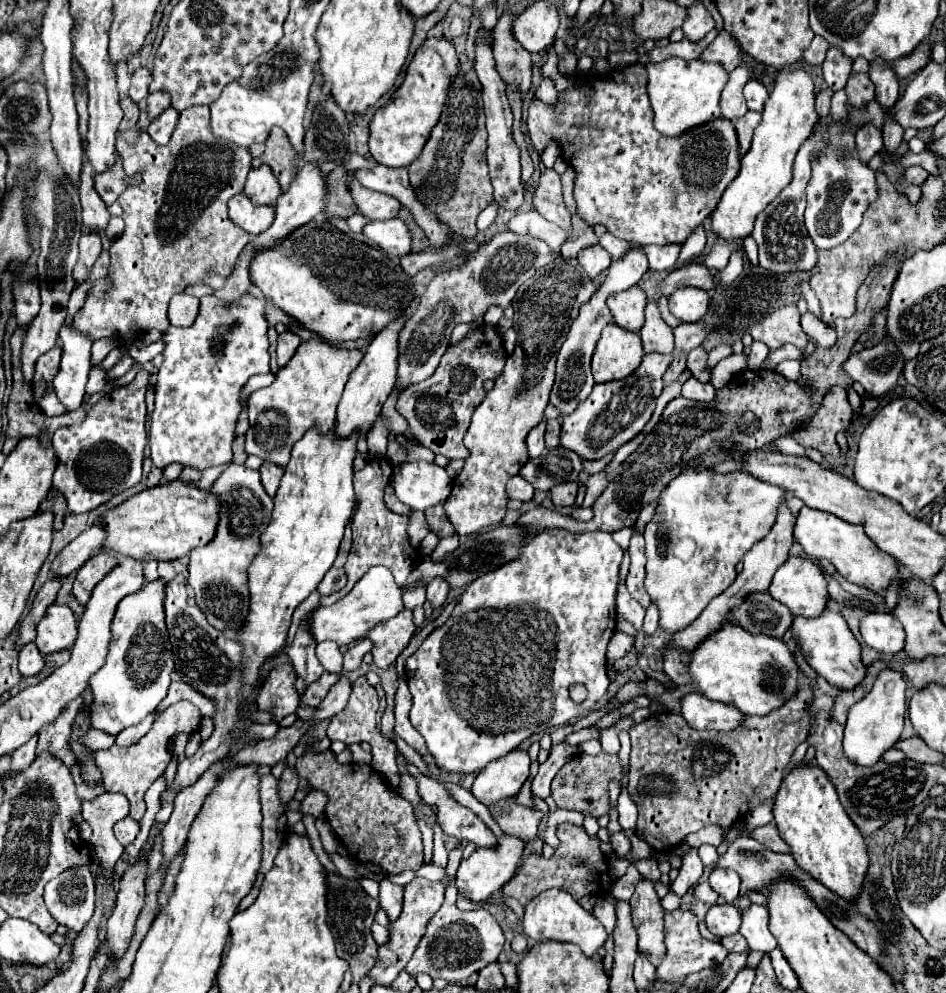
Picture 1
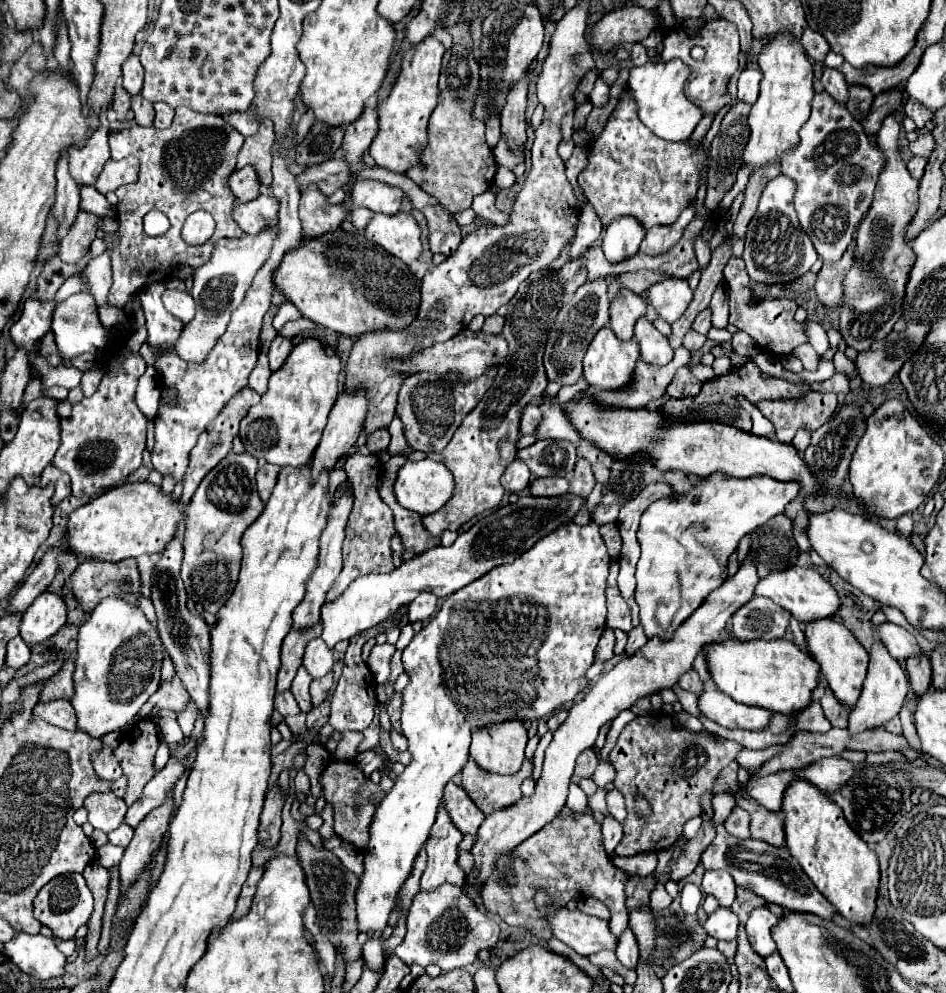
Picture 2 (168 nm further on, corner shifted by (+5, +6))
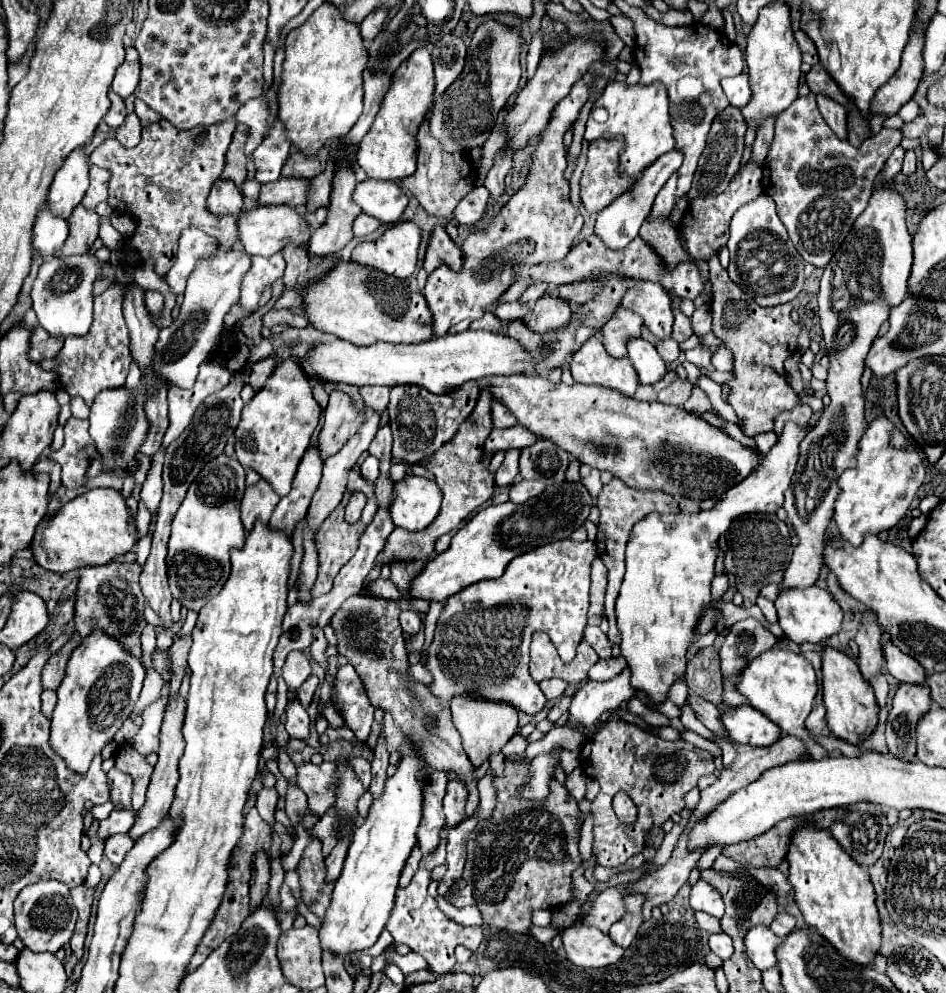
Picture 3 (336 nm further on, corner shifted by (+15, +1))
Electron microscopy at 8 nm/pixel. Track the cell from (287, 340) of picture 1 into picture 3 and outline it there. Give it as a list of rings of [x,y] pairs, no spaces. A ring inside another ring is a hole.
[[[267,357],[267,359],[261,359],[261,361],[257,361],[257,363],[251,365],[249,383],[251,383],[251,387],[253,387],[255,391],[259,391],[259,389],[265,385],[267,377],[269,377],[269,375],[273,373],[273,369],[275,369],[275,363],[277,363],[275,357]]]

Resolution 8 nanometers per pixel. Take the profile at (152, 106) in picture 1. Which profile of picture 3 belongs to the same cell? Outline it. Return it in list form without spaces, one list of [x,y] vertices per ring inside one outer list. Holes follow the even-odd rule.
[[[129,113],[125,123],[115,131],[115,137],[117,137],[117,141],[121,141],[121,145],[135,147],[141,141],[141,129],[143,127],[139,123],[139,117],[135,113]]]

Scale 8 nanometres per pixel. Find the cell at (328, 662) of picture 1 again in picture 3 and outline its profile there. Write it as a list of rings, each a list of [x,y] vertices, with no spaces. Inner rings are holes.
[[[299,649],[289,653],[283,665],[283,679],[289,685],[289,689],[299,689],[309,675],[311,675],[311,663],[305,657],[305,653]]]

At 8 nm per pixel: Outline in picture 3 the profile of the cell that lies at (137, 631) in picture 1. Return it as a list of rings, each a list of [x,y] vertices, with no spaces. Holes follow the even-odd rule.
[[[95,627],[71,653],[67,675],[57,689],[57,705],[51,719],[51,745],[69,769],[85,773],[93,755],[99,753],[129,717],[145,679],[145,669],[121,641]]]

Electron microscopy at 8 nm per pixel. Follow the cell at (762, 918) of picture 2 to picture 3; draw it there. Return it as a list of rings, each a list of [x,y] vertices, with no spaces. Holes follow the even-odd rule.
[[[755,925],[745,933],[745,953],[761,971],[777,965],[775,949],[779,943],[781,939],[765,925]]]

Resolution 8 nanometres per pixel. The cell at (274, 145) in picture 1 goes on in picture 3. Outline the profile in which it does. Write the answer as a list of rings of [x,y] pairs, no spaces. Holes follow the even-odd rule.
[[[239,125],[235,129],[233,141],[229,145],[229,153],[225,157],[225,169],[221,179],[231,179],[237,187],[241,187],[247,181],[247,155],[245,155],[245,143],[247,143],[249,129],[245,125]]]

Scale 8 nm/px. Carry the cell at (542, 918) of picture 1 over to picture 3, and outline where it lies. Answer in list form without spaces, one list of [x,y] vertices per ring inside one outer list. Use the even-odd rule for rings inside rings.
[[[575,923],[561,933],[561,939],[567,959],[577,967],[607,967],[623,957],[623,949],[593,925]]]

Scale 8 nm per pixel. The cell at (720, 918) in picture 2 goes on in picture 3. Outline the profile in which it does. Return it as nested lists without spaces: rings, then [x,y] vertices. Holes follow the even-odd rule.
[[[723,931],[709,935],[709,947],[711,947],[711,951],[713,951],[717,957],[721,957],[721,959],[727,959],[727,957],[733,953],[731,937],[729,937],[727,933],[723,933]]]

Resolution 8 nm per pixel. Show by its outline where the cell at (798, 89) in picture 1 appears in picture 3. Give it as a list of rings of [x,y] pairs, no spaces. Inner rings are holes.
[[[777,1],[773,5],[767,5],[765,9],[761,9],[757,23],[753,25],[753,29],[747,37],[745,61],[747,61],[747,73],[749,73],[753,97],[741,109],[741,113],[743,113],[747,125],[753,125],[755,129],[759,129],[763,121],[777,119],[799,97],[801,53],[799,53],[797,41],[791,31],[789,7],[783,1]]]

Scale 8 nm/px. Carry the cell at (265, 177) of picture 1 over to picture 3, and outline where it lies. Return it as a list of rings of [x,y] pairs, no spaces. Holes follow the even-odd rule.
[[[219,179],[211,187],[207,207],[215,215],[237,215],[243,209],[243,193],[229,179]]]

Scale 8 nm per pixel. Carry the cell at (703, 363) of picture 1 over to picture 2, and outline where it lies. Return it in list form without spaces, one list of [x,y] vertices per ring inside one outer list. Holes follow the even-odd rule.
[[[689,330],[687,334],[685,334],[685,338],[683,338],[683,346],[689,350],[689,352],[693,352],[693,350],[699,350],[703,344],[705,344],[705,336],[699,336],[699,332],[695,332],[695,330]]]

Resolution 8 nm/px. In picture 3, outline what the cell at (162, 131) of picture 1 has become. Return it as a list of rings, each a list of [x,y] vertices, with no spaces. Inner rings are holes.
[[[135,99],[135,113],[139,115],[143,127],[147,127],[147,125],[151,125],[151,123],[161,119],[161,115],[157,111],[153,111],[149,105],[145,105],[141,99]]]

